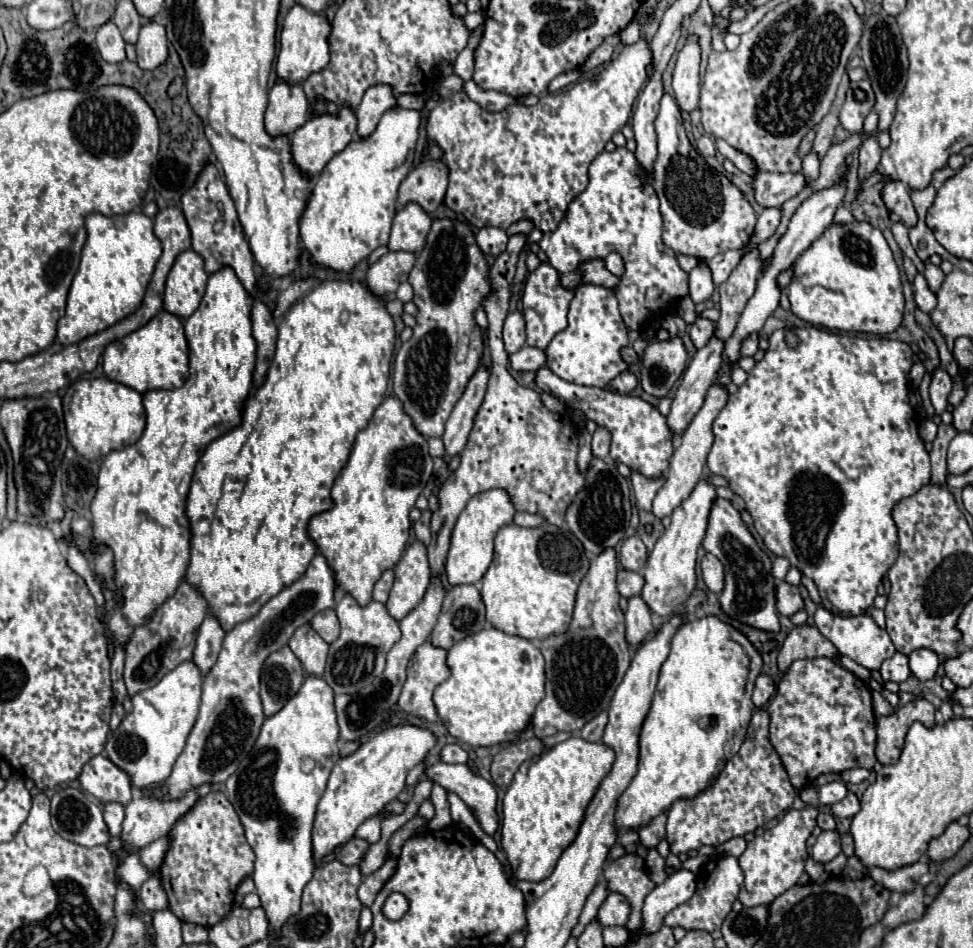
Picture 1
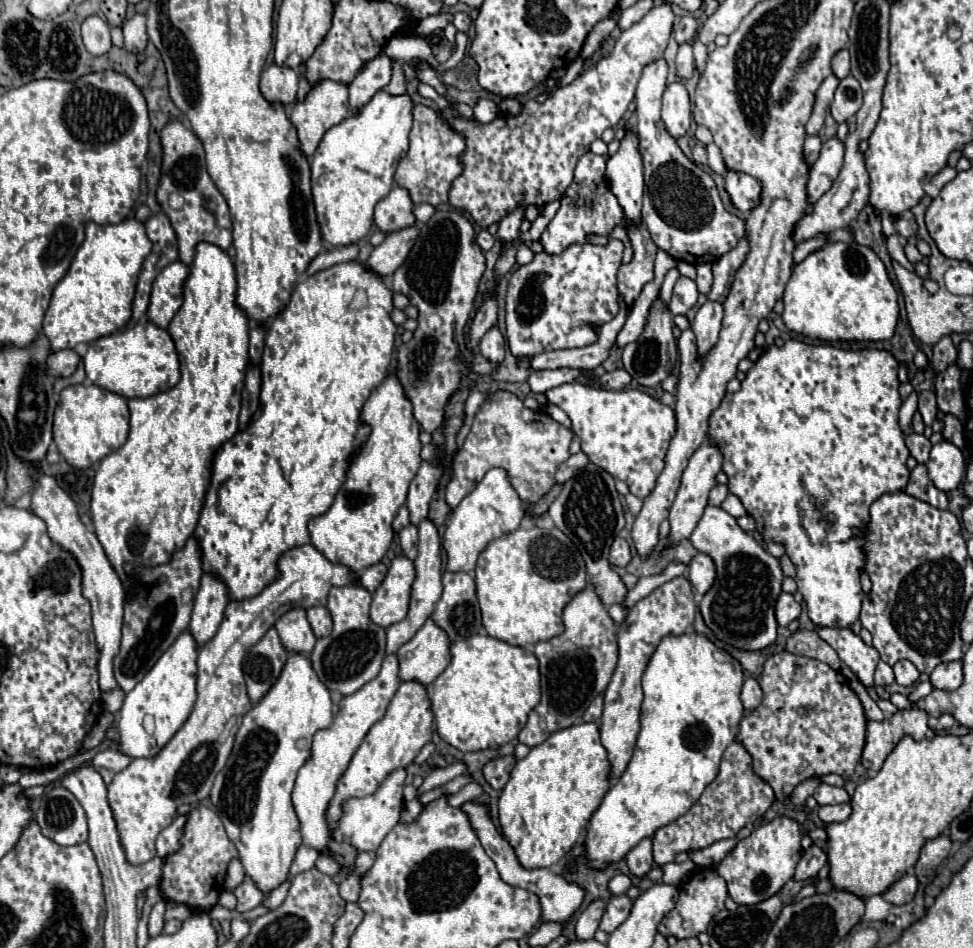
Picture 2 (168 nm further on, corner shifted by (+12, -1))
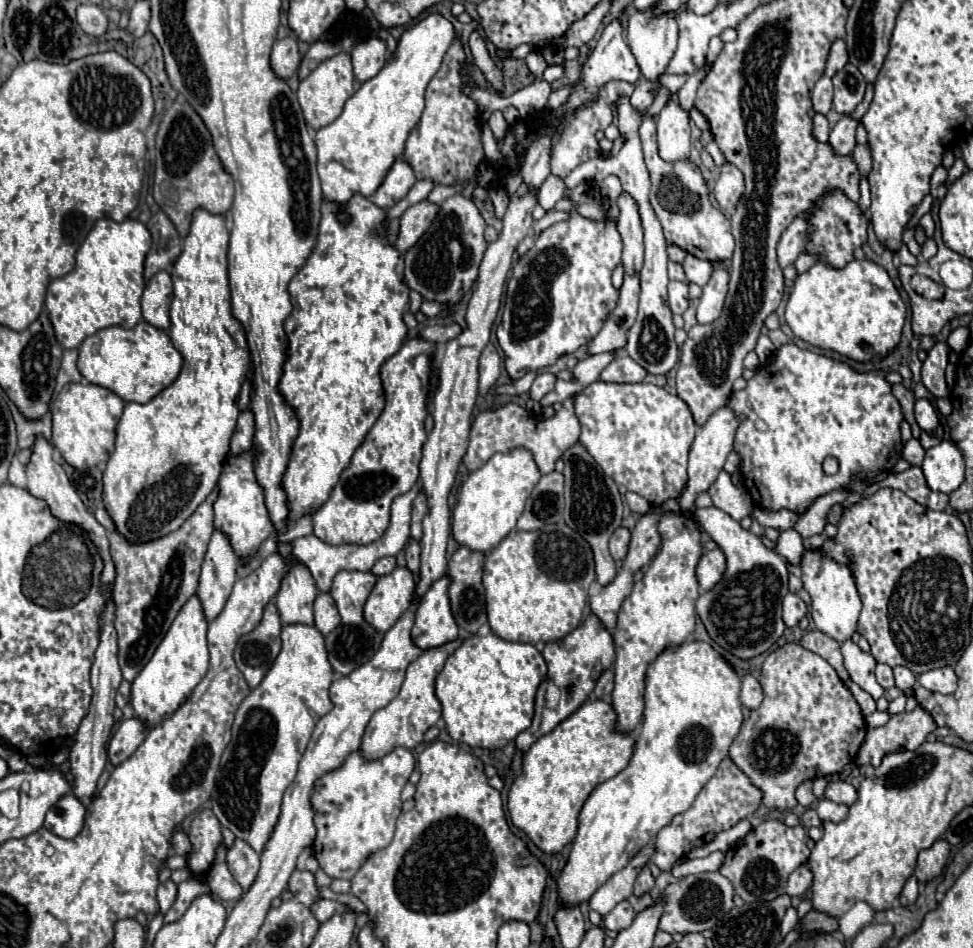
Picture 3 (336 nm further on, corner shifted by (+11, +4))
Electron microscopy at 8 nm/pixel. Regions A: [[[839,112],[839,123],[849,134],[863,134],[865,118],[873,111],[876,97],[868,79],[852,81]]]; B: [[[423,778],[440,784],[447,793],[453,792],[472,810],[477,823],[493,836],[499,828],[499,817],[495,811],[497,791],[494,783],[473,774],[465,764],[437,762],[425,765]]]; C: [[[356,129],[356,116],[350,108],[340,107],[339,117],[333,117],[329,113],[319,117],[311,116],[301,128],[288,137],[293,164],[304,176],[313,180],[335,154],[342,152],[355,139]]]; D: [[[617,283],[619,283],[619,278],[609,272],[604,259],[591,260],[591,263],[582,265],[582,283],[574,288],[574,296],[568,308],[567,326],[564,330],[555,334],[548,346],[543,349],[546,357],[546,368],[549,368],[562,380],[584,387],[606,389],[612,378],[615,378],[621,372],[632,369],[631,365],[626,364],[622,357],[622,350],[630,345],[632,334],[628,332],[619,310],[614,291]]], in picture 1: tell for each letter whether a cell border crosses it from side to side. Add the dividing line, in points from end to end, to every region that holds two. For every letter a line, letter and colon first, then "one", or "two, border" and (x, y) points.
A: one
B: one
C: one
D: two, border (582, 283), (597, 283), (613, 290)

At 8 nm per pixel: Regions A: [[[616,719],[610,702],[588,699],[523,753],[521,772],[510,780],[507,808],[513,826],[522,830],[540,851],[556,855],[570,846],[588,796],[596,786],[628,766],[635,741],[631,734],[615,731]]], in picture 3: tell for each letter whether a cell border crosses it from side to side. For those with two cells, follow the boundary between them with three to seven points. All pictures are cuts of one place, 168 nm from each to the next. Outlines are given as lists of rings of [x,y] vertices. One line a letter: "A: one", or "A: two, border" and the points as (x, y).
A: one

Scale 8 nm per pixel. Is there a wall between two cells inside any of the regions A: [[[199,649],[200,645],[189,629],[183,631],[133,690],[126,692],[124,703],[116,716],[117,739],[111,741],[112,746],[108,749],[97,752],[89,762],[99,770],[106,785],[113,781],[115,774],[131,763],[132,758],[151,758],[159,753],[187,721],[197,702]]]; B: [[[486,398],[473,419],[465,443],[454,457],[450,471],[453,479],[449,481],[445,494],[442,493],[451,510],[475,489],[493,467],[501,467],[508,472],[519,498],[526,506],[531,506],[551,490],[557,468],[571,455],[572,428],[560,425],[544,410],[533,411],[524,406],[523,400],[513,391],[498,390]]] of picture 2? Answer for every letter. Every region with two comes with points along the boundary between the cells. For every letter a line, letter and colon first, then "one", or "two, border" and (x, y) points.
A: two, border (117, 739), (117, 746), (132, 757)
B: one

